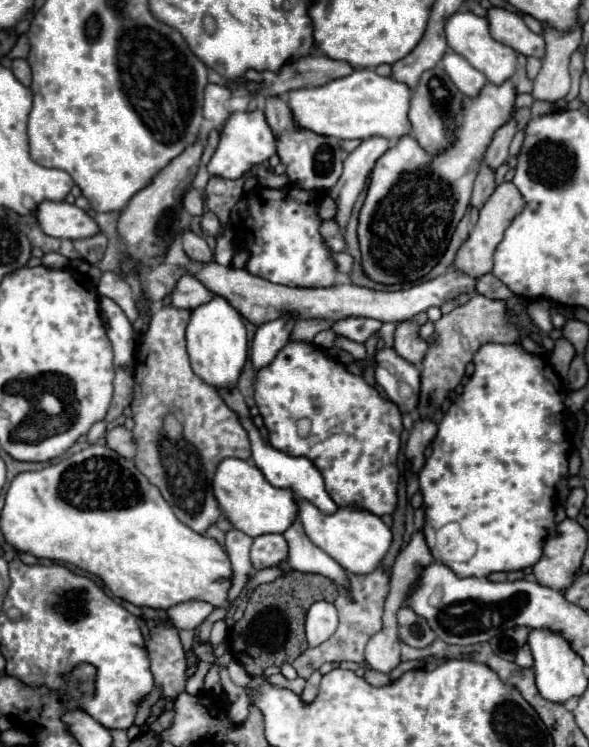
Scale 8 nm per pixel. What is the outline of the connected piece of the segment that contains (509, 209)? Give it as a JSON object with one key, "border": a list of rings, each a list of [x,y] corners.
{"border":[[[502,182],[494,194],[488,198],[488,202],[482,206],[480,210],[480,218],[474,226],[474,230],[470,232],[470,236],[462,242],[456,258],[454,258],[454,266],[456,270],[468,274],[468,276],[482,276],[486,272],[492,272],[492,258],[494,258],[494,250],[496,246],[500,244],[502,236],[504,236],[504,230],[510,226],[512,218],[518,214],[518,210],[522,210],[524,202],[522,202],[522,196],[518,194],[516,186],[512,182]]]}

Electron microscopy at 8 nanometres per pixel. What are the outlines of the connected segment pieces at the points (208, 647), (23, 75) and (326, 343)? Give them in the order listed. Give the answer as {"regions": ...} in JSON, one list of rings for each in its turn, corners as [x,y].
{"regions":[[[[196,642],[194,646],[192,646],[192,652],[196,654],[196,658],[200,660],[200,662],[208,662],[208,664],[214,664],[216,662],[216,654],[214,654],[214,646],[210,644],[210,642]]],[[[12,60],[12,72],[24,86],[30,86],[30,66],[26,60]]],[[[326,330],[318,333],[314,338],[314,343],[324,349],[333,347],[337,335],[331,330]]]]}

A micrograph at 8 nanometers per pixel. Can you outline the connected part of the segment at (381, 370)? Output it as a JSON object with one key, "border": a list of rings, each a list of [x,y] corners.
{"border":[[[382,348],[376,352],[374,378],[386,390],[388,398],[400,408],[400,412],[412,412],[418,402],[420,372],[412,362],[406,362],[394,348]]]}

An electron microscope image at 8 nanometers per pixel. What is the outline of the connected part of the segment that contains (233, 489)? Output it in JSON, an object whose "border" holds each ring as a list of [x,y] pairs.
{"border":[[[238,458],[222,460],[216,468],[216,474],[212,480],[212,490],[214,490],[214,498],[220,504],[220,510],[228,518],[228,522],[236,530],[240,530],[252,538],[262,536],[262,534],[282,534],[298,514],[298,508],[294,506],[294,502],[296,502],[294,494],[290,490],[272,486],[264,478],[264,474],[246,460],[238,460]]]}

